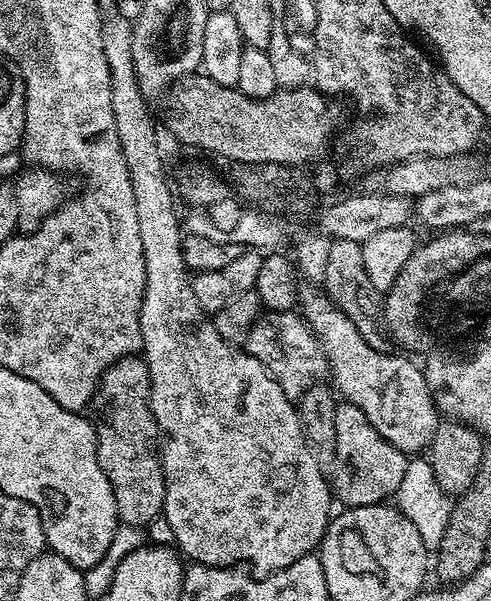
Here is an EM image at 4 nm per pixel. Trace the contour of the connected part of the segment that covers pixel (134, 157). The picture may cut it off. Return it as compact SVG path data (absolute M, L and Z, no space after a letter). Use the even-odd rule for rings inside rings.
M104 16L103 50L105 51L105 63L109 63L111 68L113 119L117 123L121 155L125 159L129 179L133 183L133 200L137 203L137 223L141 227L141 247L145 251L145 295L139 312L141 339L143 340L141 356L147 362L147 370L151 380L151 410L161 434L161 460L163 462L163 478L165 479L165 503L163 504L162 515L173 531L174 544L177 546L178 552L184 558L201 565L216 567L235 567L240 564L238 561L248 561L256 569L252 569L256 574L276 573L278 569L289 567L289 563L314 554L318 550L333 516L333 508L331 509L331 505L333 506L333 490L324 466L317 463L317 459L311 454L311 449L307 445L296 406L285 395L285 391L281 391L278 383L269 376L263 364L257 359L253 359L250 353L236 347L232 342L221 339L221 335L215 329L214 320L203 310L201 303L197 303L197 295L193 295L192 274L183 258L185 233L181 228L181 213L175 210L177 197L173 192L172 182L171 185L167 182L167 169L163 166L163 149L159 146L159 133L155 130L155 121L151 118L150 107L147 106L150 105L148 98L143 96L141 87L137 83L137 71L133 67L131 26L132 22L126 21L123 17Z

